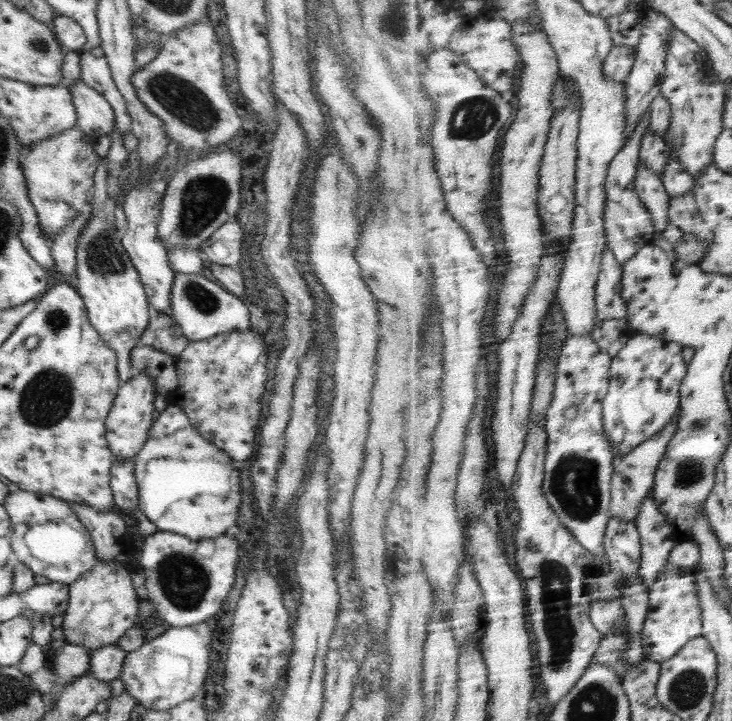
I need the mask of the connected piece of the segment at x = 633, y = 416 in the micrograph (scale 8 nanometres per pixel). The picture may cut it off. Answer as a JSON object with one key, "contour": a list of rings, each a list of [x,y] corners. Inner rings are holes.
{"contour":[[[635,333],[620,351],[619,356],[613,359],[610,368],[610,390],[604,398],[604,432],[608,434],[612,442],[613,451],[617,455],[617,461],[621,459],[618,454],[631,453],[643,442],[654,438],[654,435],[664,430],[673,421],[673,418],[681,410],[681,388],[689,376],[689,364],[684,360],[683,344],[672,342],[665,338],[658,338],[653,334]]]}

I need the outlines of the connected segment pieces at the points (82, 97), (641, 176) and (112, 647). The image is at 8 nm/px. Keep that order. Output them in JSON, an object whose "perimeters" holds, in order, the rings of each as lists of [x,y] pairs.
{"perimeters":[[[[81,80],[70,88],[72,102],[77,112],[76,127],[92,138],[106,136],[113,132],[115,116],[111,104],[91,86]]],[[[642,162],[637,176],[637,191],[645,205],[653,212],[656,225],[654,238],[664,238],[663,233],[670,226],[672,195],[666,188],[664,179],[653,168]]],[[[117,641],[93,650],[86,674],[95,676],[98,680],[109,684],[112,680],[121,676],[126,653],[128,652],[117,645]]]]}

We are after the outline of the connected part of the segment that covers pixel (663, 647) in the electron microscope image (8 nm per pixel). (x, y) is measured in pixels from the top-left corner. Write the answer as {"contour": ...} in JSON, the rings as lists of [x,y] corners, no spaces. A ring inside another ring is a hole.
{"contour":[[[669,564],[662,572],[659,581],[651,587],[650,614],[642,634],[644,655],[650,660],[665,663],[677,656],[689,642],[703,635],[705,613],[700,590],[698,590],[698,573],[682,570],[679,566]]]}

